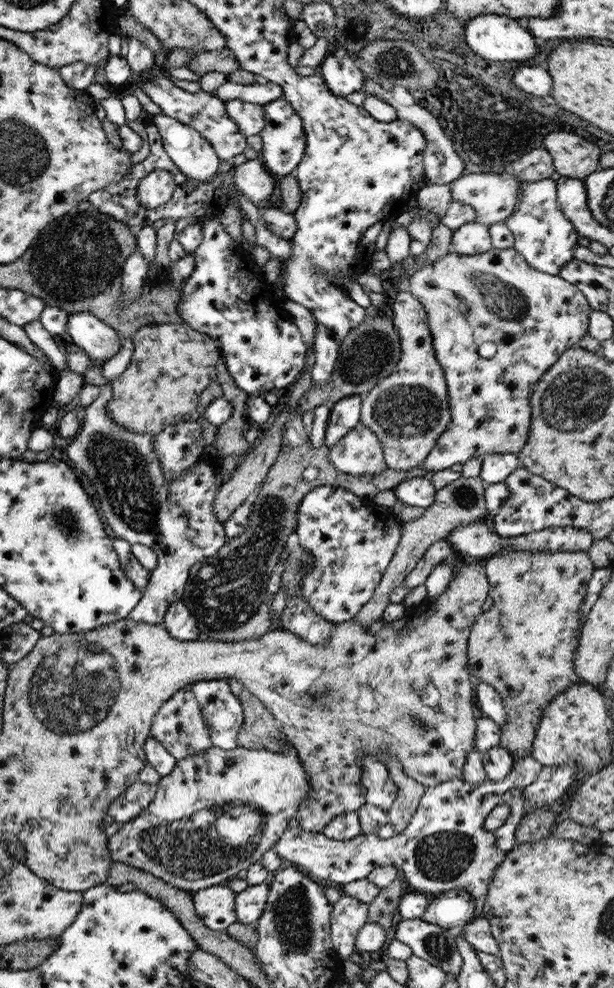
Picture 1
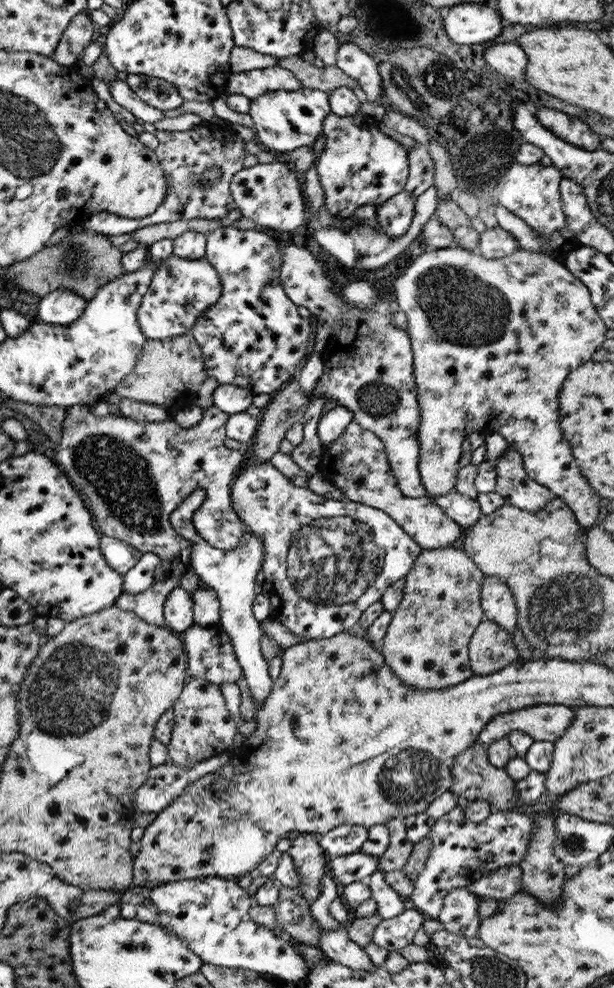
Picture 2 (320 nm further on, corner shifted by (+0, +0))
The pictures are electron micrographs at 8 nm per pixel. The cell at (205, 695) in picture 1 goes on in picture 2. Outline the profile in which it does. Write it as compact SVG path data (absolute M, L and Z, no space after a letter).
M193 623L179 636L187 660L187 679L203 679L219 687L223 682L236 682L242 674L233 647L228 643L227 634L218 623L205 626Z

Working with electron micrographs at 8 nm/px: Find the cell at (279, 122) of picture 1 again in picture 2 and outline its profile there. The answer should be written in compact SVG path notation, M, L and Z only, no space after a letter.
M305 87L299 90L267 91L250 100L248 114L254 124L255 142L269 152L291 152L307 147L322 132L323 119L330 113L328 93Z

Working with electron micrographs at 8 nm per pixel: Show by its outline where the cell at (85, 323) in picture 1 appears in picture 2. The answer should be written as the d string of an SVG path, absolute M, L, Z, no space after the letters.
M53 289L37 304L37 318L43 323L65 326L82 313L86 300L70 290Z

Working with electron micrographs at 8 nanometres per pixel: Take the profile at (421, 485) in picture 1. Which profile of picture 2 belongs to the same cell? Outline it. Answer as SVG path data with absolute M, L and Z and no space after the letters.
M452 492L447 495L430 496L430 499L463 529L473 526L482 515L476 500L461 494Z

